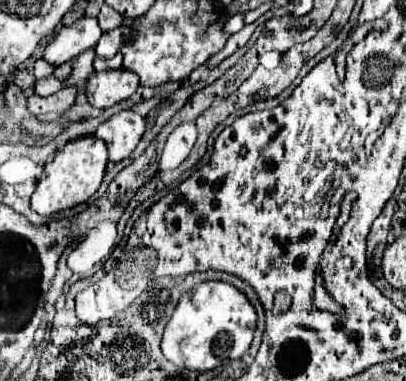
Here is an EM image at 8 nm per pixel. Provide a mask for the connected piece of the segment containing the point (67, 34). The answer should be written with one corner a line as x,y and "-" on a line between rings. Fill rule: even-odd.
82,16
80,20
76,20
70,26
62,24
48,38
42,58
54,66
68,62
68,60
76,58
82,50
94,48
100,34
102,34
102,30
98,26
98,20
90,18
90,16

